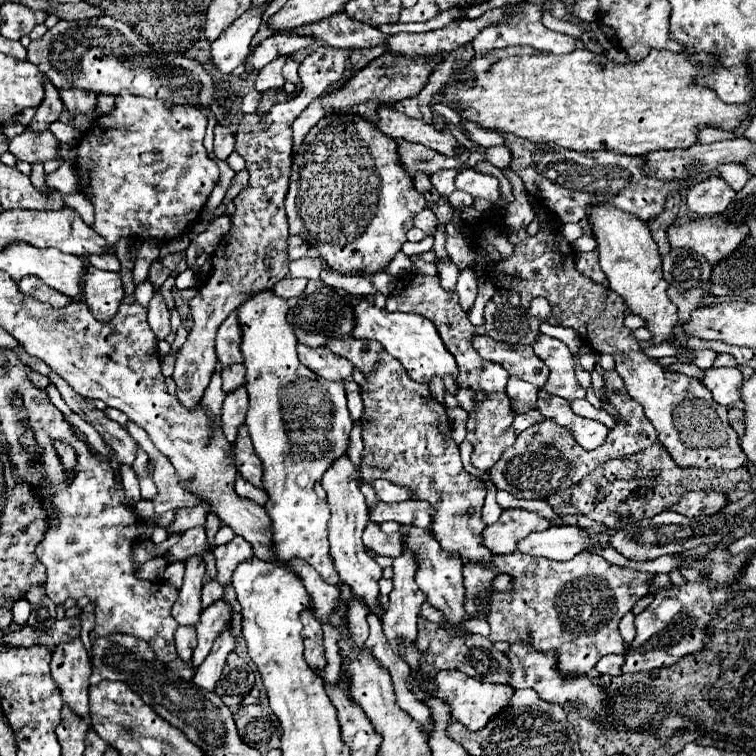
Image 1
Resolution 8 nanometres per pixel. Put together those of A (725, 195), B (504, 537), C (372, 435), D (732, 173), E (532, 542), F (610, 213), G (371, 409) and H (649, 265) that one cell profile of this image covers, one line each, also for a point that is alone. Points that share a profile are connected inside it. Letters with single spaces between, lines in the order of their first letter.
A
B
C G
D
E
F H

